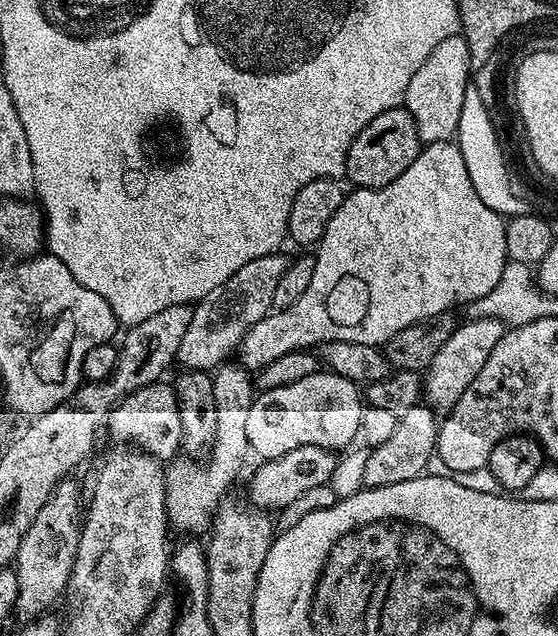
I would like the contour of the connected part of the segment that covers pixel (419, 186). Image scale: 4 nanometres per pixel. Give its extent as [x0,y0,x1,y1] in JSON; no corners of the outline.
[237,140,507,373]

